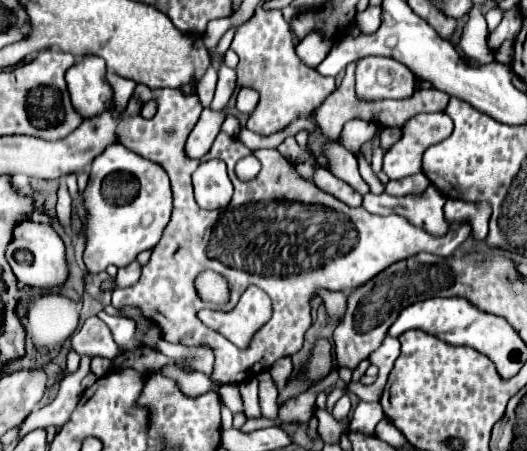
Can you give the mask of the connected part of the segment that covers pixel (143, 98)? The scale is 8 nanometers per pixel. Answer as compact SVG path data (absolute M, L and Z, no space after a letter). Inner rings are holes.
M136 84L132 96L142 106L154 100L158 110L150 120L126 116L120 124L118 142L138 156L164 166L172 182L174 210L162 240L152 250L150 262L142 268L138 284L130 288L116 288L112 292L112 306L118 310L126 306L138 308L144 318L160 326L166 342L178 344L182 340L190 340L212 348L216 356L214 370L210 374L212 382L240 384L252 374L252 366L260 364L260 372L264 372L284 354L296 354L302 348L306 330L312 326L310 302L320 288L356 290L390 264L416 256L418 252L448 258L470 236L470 226L464 222L450 222L450 232L444 238L434 238L422 228L412 226L402 216L376 216L364 208L350 208L298 176L293 165L278 150L256 150L254 154L262 162L262 170L256 180L240 182L234 174L234 166L240 158L248 156L250 150L236 136L228 138L220 132L206 156L186 156L184 144L192 124L200 118L202 108L196 94L186 96L180 88L150 90L148 86ZM210 158L226 162L228 176L234 184L232 202L224 210L202 210L194 200L192 172L200 162ZM275 173L278 173L278 180L275 180ZM246 212L254 212L260 218L246 220ZM204 270L218 272L230 282L230 302L226 302L225 307L204 302L198 296L194 280ZM250 280L270 296L274 312L272 318L254 334L250 346L242 350L222 334L204 326L196 314L202 308L230 311L250 286Z

